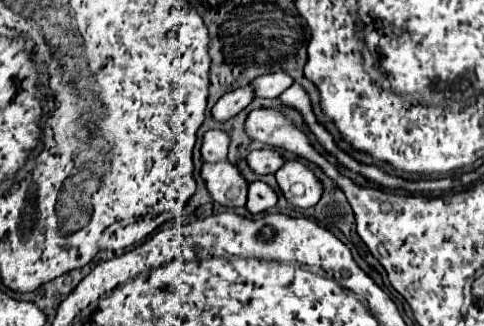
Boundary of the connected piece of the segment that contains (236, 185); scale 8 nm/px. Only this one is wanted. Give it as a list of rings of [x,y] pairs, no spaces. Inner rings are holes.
[[[228,161],[204,163],[200,177],[204,179],[208,195],[212,197],[214,203],[228,207],[228,209],[244,207],[248,183],[240,175],[236,165],[232,165]]]

